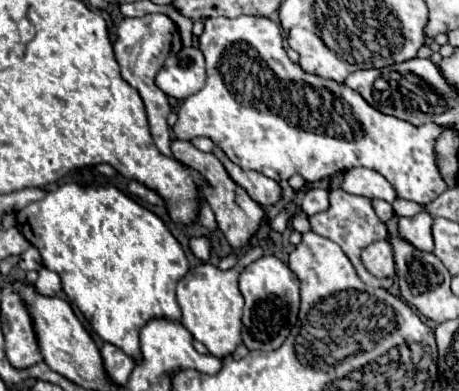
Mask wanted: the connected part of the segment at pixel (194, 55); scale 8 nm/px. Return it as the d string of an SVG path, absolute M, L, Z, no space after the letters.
M184 47L178 55L170 55L156 75L156 85L174 99L186 99L200 91L206 83L204 55L198 47Z

